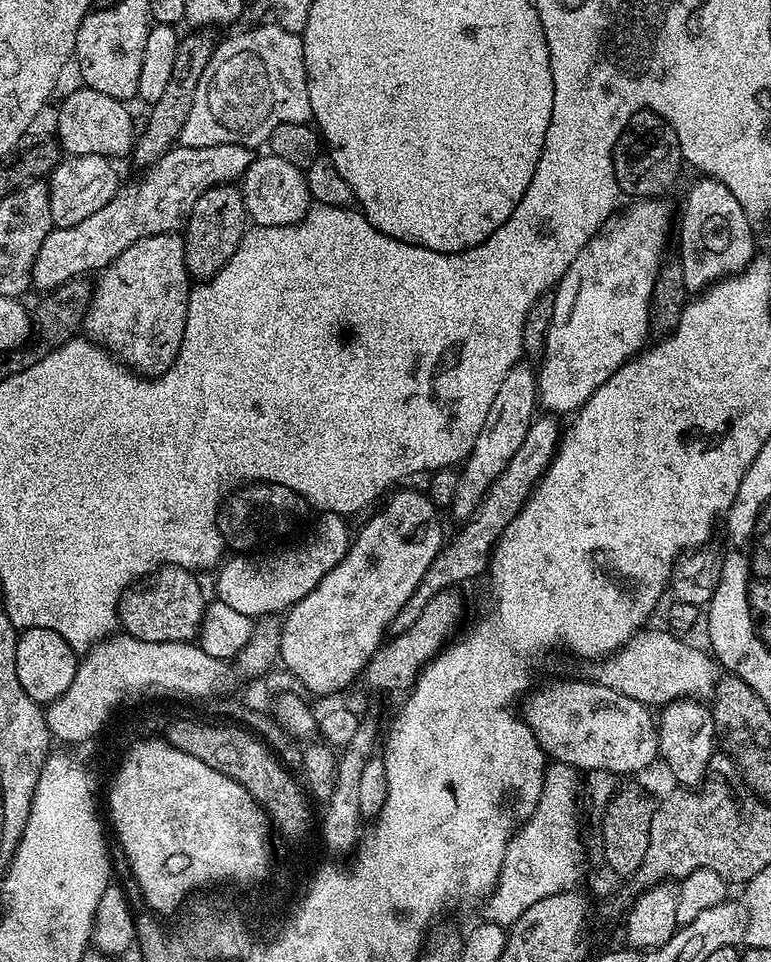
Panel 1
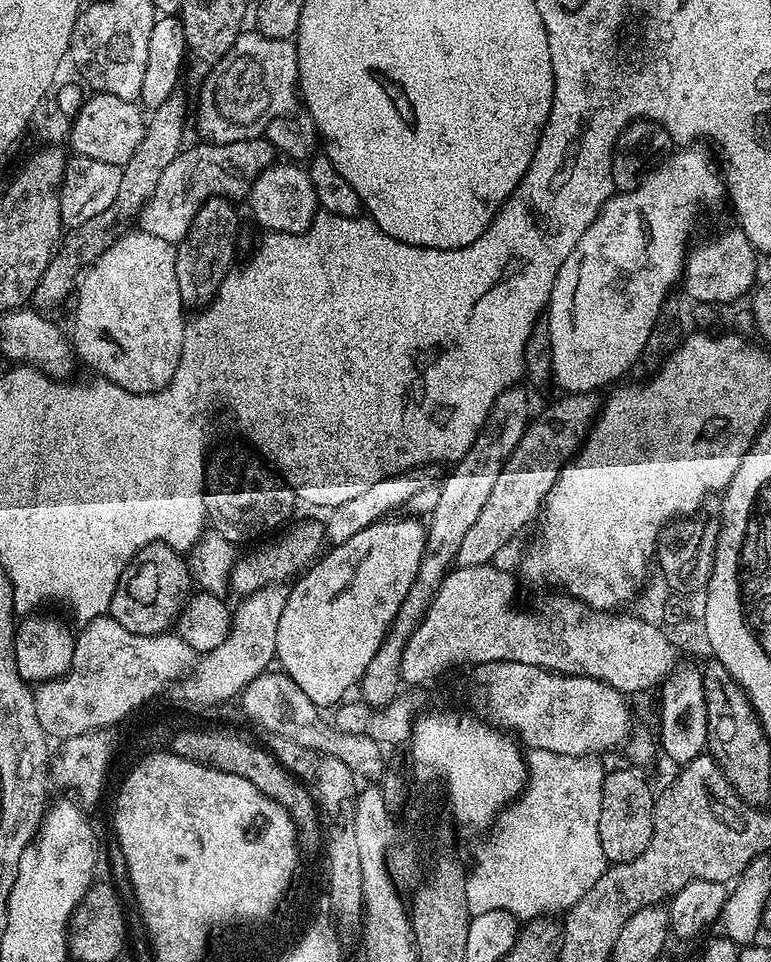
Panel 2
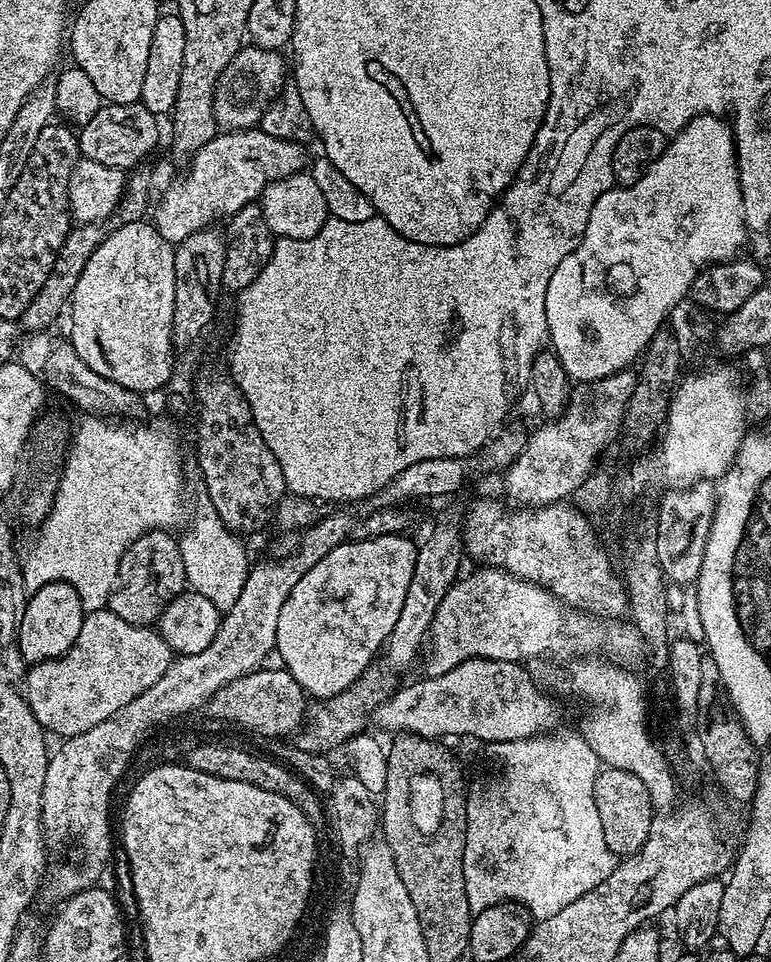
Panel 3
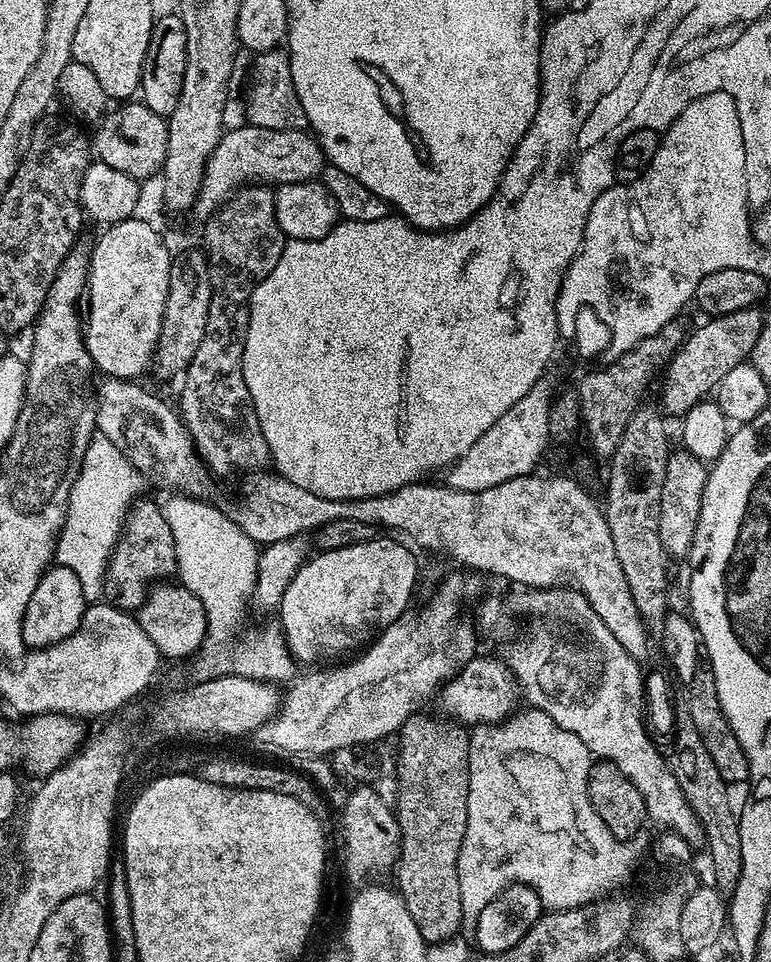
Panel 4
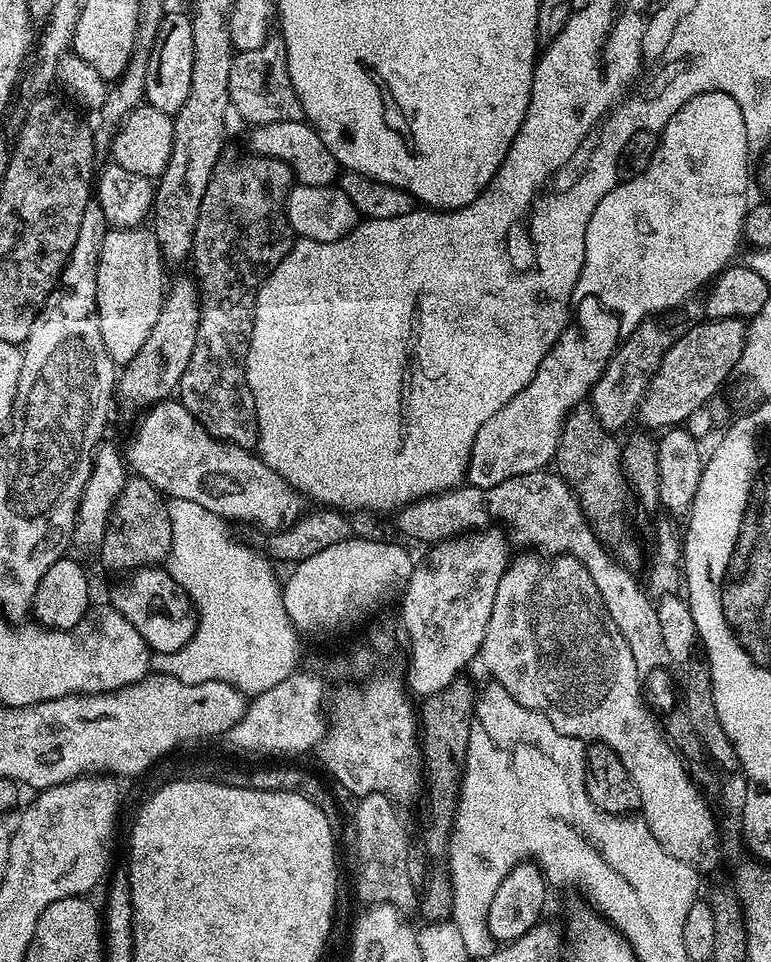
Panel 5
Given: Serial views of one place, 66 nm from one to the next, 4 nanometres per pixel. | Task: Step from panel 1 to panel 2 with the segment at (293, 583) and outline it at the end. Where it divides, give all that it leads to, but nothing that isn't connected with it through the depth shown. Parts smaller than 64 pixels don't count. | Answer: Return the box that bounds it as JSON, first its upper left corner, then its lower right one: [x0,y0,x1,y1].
[230,519,326,597]

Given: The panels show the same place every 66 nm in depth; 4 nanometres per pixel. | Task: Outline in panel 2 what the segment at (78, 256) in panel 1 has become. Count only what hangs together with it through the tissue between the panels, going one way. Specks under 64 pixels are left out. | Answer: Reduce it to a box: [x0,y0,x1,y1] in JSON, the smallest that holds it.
[138,138,278,245]

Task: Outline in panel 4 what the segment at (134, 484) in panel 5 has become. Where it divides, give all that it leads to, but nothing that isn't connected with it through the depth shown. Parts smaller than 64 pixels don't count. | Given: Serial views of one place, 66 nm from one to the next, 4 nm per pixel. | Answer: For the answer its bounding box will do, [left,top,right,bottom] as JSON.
[106,499,176,613]

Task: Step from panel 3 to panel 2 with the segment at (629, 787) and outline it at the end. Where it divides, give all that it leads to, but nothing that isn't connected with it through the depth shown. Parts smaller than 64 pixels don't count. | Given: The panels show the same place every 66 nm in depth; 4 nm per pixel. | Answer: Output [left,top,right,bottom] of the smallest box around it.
[598,768,654,864]

